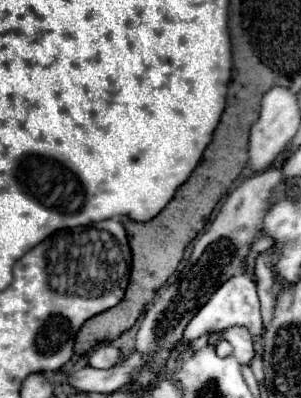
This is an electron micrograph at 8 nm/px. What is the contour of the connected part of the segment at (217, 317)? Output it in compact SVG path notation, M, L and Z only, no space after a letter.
M265 235L259 237L259 241L251 247L247 259L245 259L245 271L235 275L231 281L223 283L215 293L213 297L199 309L199 313L189 321L189 325L185 327L183 331L183 337L181 337L181 347L185 345L191 345L195 339L199 339L201 335L209 333L221 333L223 329L227 327L235 327L235 325L241 325L241 327L247 327L249 333L253 335L253 341L255 341L255 349L257 351L263 351L263 345L261 345L261 311L259 311L259 297L257 297L257 285L253 281L253 263L255 263L255 257L263 251L267 251L269 247L273 247L273 241Z

